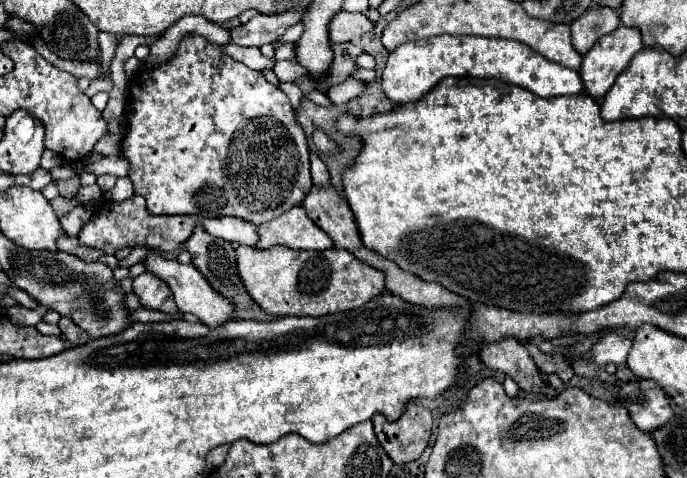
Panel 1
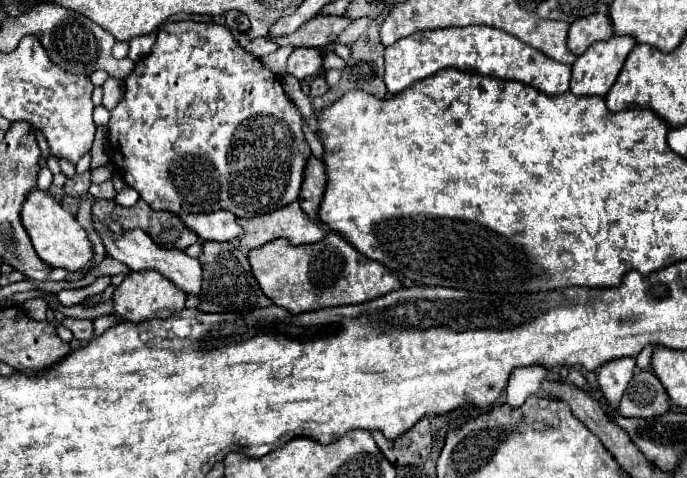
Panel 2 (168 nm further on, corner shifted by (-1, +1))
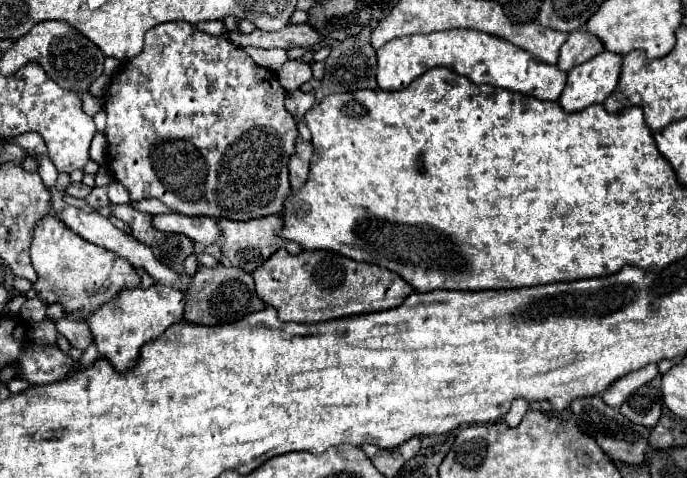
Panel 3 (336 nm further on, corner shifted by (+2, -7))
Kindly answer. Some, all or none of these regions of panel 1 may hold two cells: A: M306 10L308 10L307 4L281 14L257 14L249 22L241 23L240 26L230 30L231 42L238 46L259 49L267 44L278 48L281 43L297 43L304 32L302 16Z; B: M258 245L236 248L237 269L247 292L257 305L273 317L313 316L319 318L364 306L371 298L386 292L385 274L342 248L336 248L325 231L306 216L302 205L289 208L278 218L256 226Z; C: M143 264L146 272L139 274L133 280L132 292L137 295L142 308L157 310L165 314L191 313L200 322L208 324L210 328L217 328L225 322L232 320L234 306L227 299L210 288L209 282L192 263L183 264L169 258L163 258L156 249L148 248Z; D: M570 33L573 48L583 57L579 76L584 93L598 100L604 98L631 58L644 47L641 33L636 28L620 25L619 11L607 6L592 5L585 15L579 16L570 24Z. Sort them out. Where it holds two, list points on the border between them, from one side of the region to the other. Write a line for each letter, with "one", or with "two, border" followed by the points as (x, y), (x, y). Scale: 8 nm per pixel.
A: two, border (301, 23), (293, 24), (271, 43)
B: two, border (257, 246), (265, 248), (277, 244), (292, 249), (326, 249), (333, 246)
C: two, border (146, 272), (148, 271), (155, 275), (171, 292), (176, 308), (179, 311)
D: two, border (619, 26), (603, 35), (582, 55)

